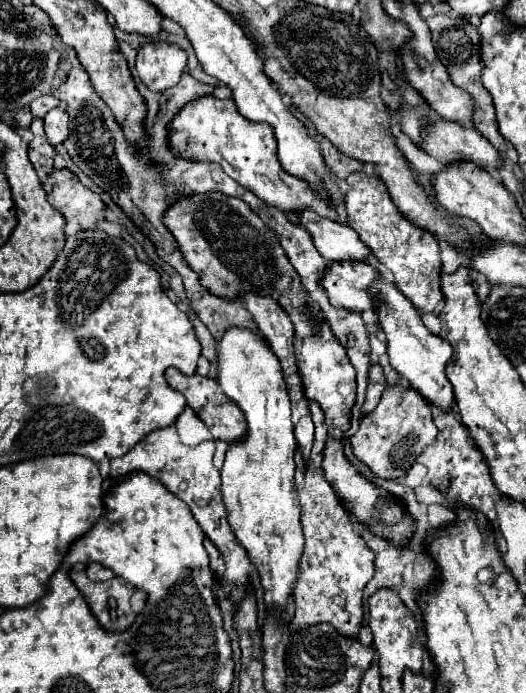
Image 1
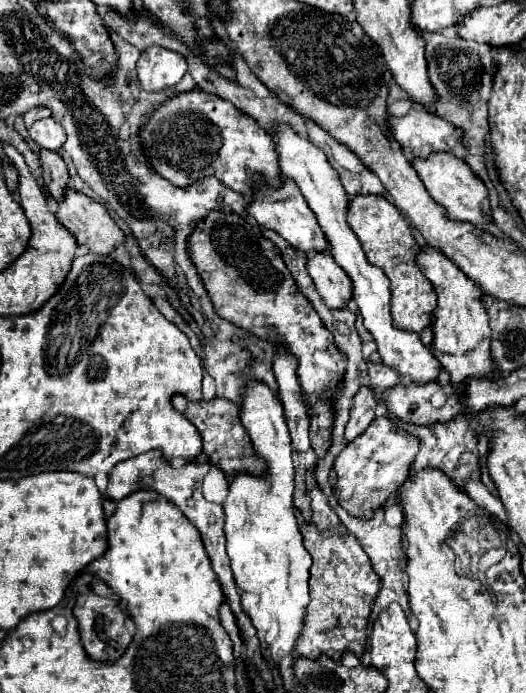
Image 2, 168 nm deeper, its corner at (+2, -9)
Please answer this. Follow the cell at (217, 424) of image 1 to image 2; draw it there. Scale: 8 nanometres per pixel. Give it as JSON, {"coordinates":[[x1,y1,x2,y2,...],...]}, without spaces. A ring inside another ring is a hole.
{"coordinates":[[215,398,211,402,203,400,203,402,197,402,197,404,189,402,187,410,185,410,185,416,199,430,199,434,203,438,203,452,209,456,209,462,213,466,217,466,221,472,225,472,225,474,247,472,251,476,265,474,265,462,259,460,257,452,253,450,251,438,241,424,239,408,233,402,221,400,221,398]]}

